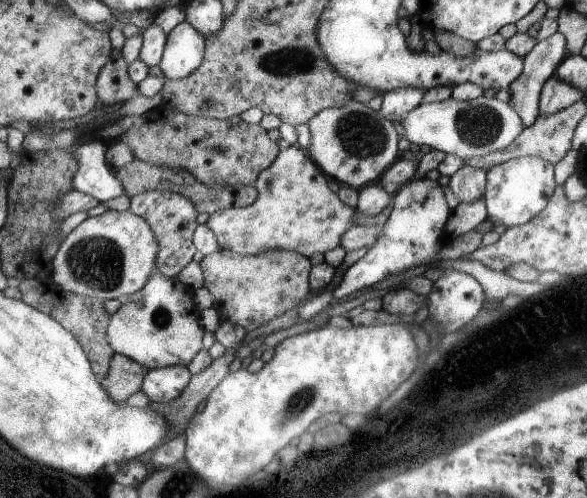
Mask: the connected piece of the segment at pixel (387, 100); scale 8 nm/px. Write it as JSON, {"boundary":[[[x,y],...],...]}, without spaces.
{"boundary":[[[398,88],[386,92],[382,94],[379,112],[384,116],[384,119],[400,123],[405,114],[420,104],[425,91],[420,88]]]}

